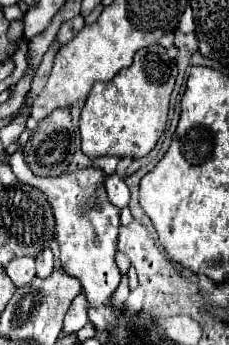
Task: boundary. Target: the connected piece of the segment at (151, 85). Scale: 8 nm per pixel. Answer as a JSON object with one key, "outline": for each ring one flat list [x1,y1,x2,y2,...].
{"outline":[[152,44,136,52,132,68,122,70,108,84,94,84,78,122,86,156,142,158,156,146,168,122,168,102,178,76,176,62,170,60,166,48]]}

